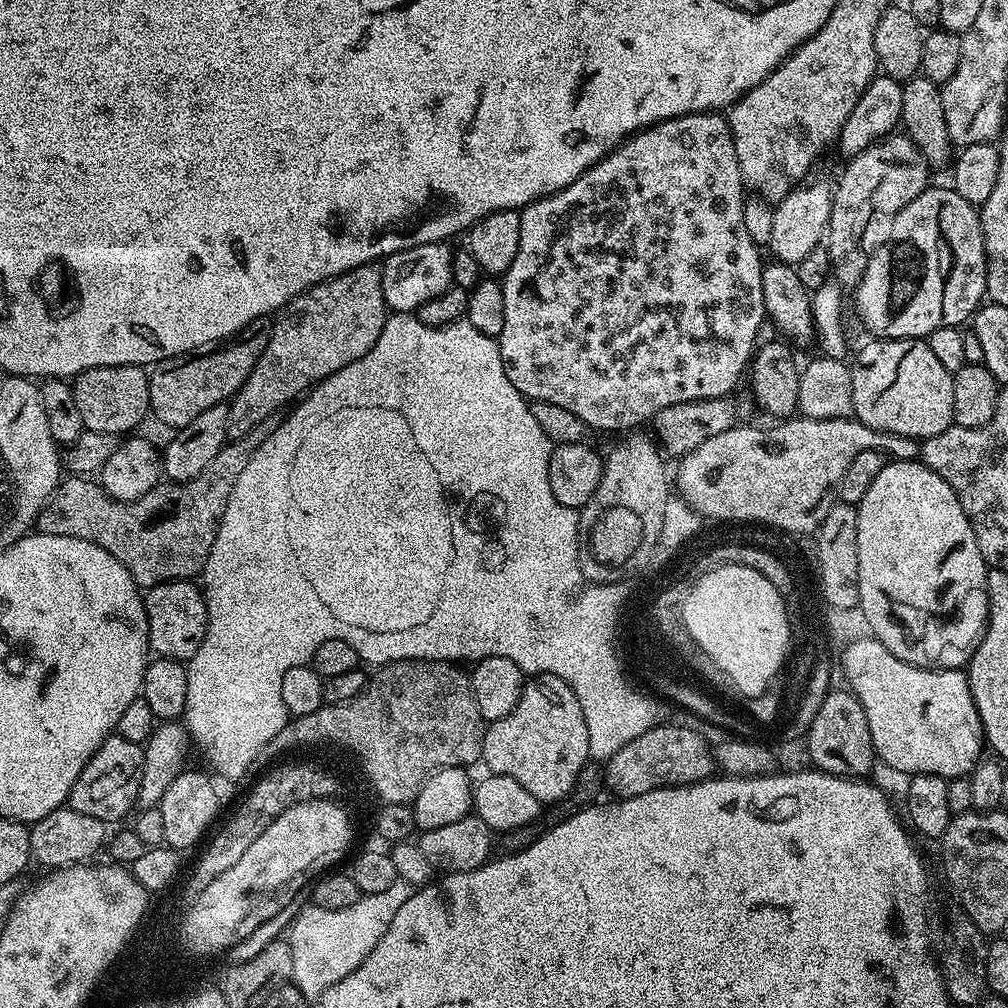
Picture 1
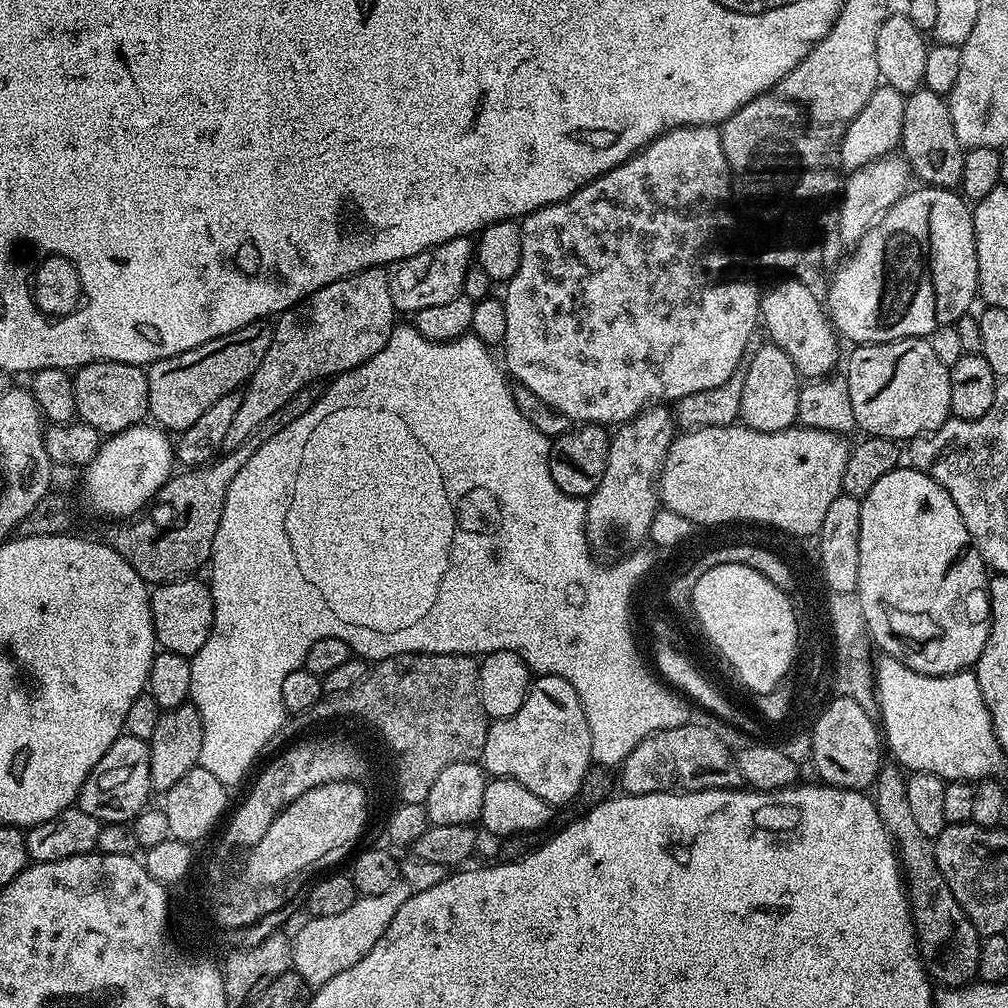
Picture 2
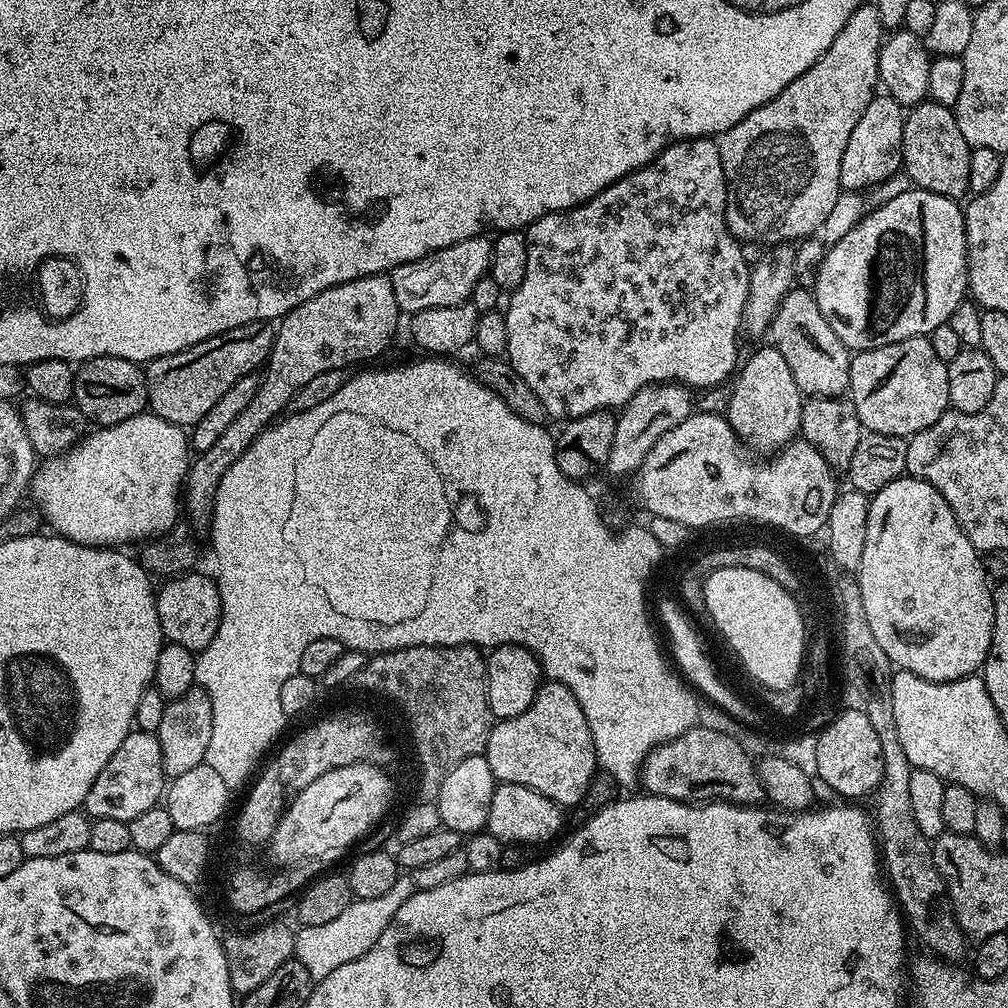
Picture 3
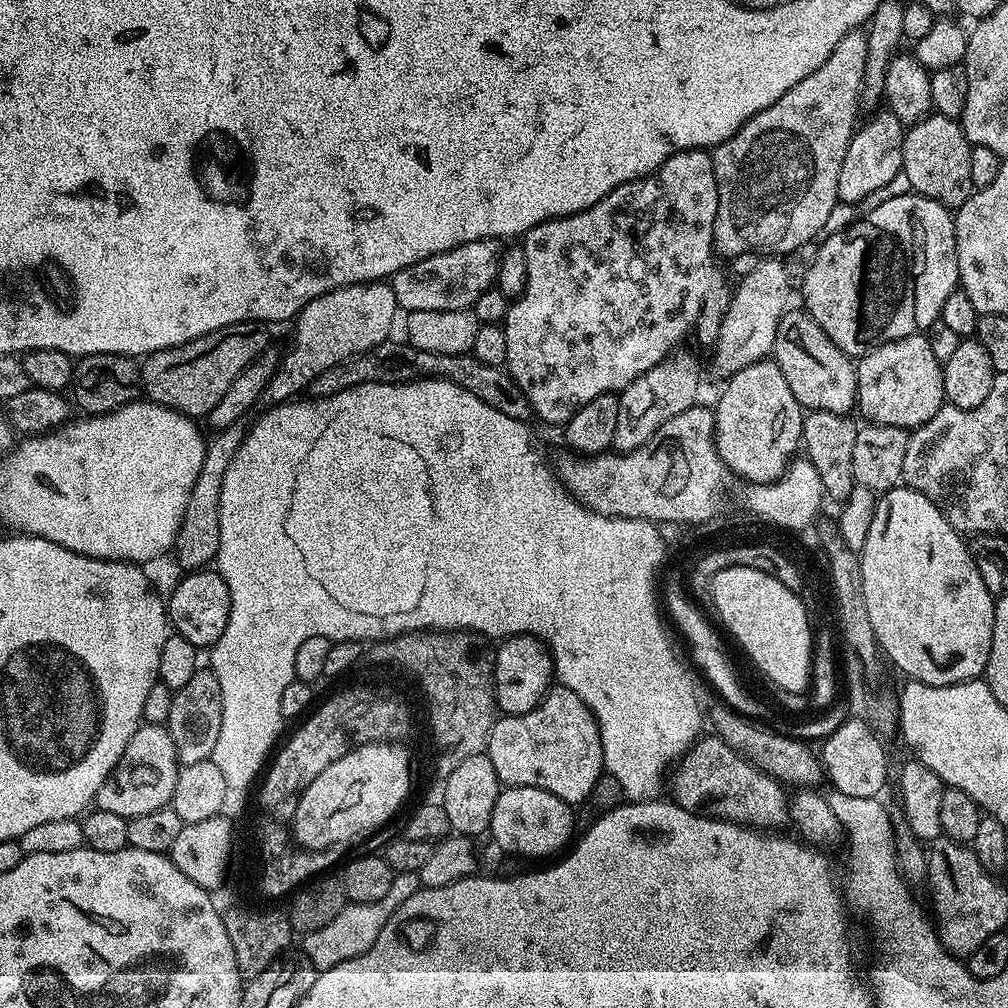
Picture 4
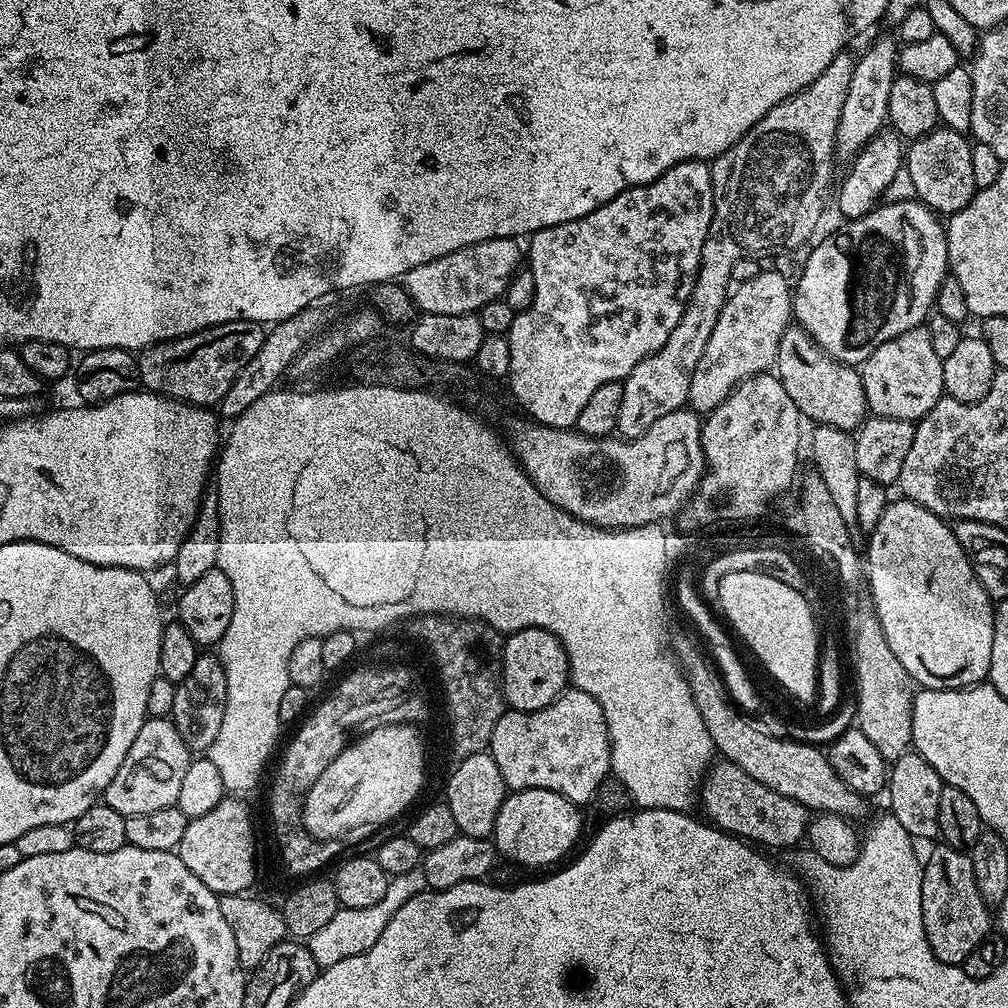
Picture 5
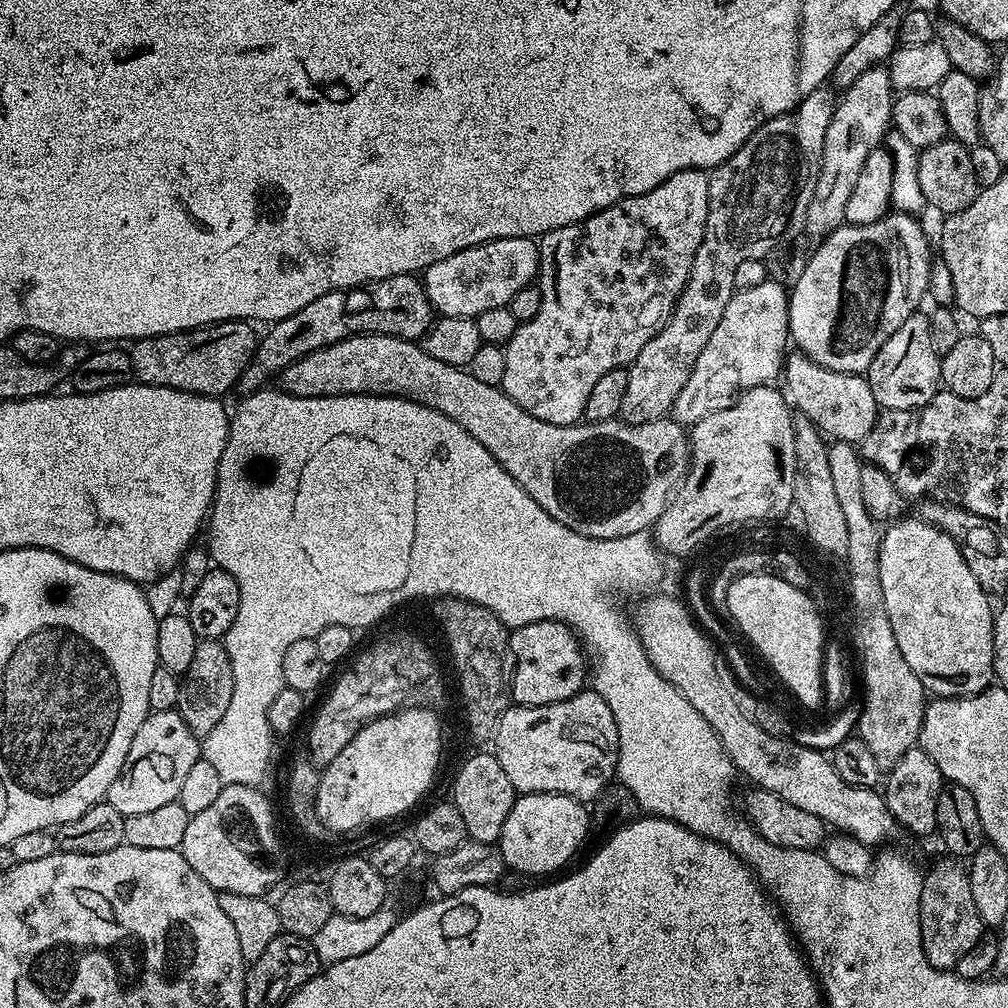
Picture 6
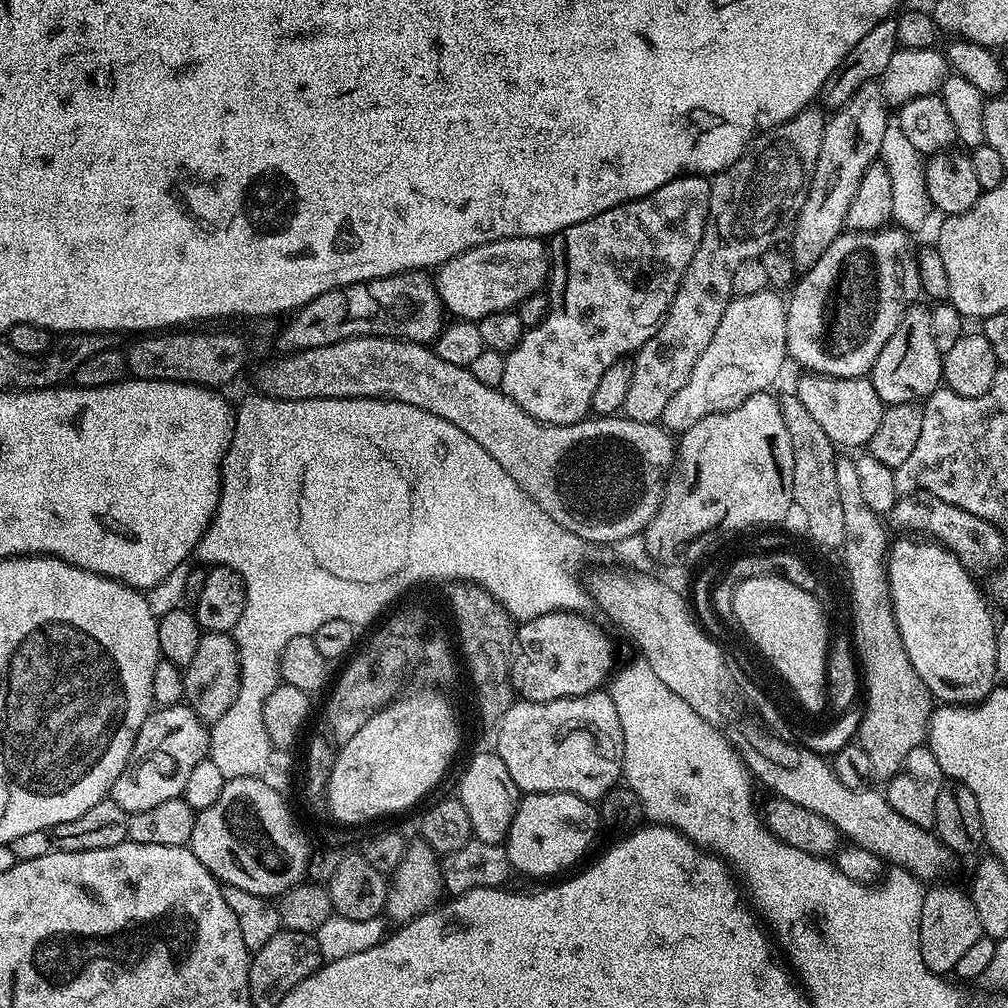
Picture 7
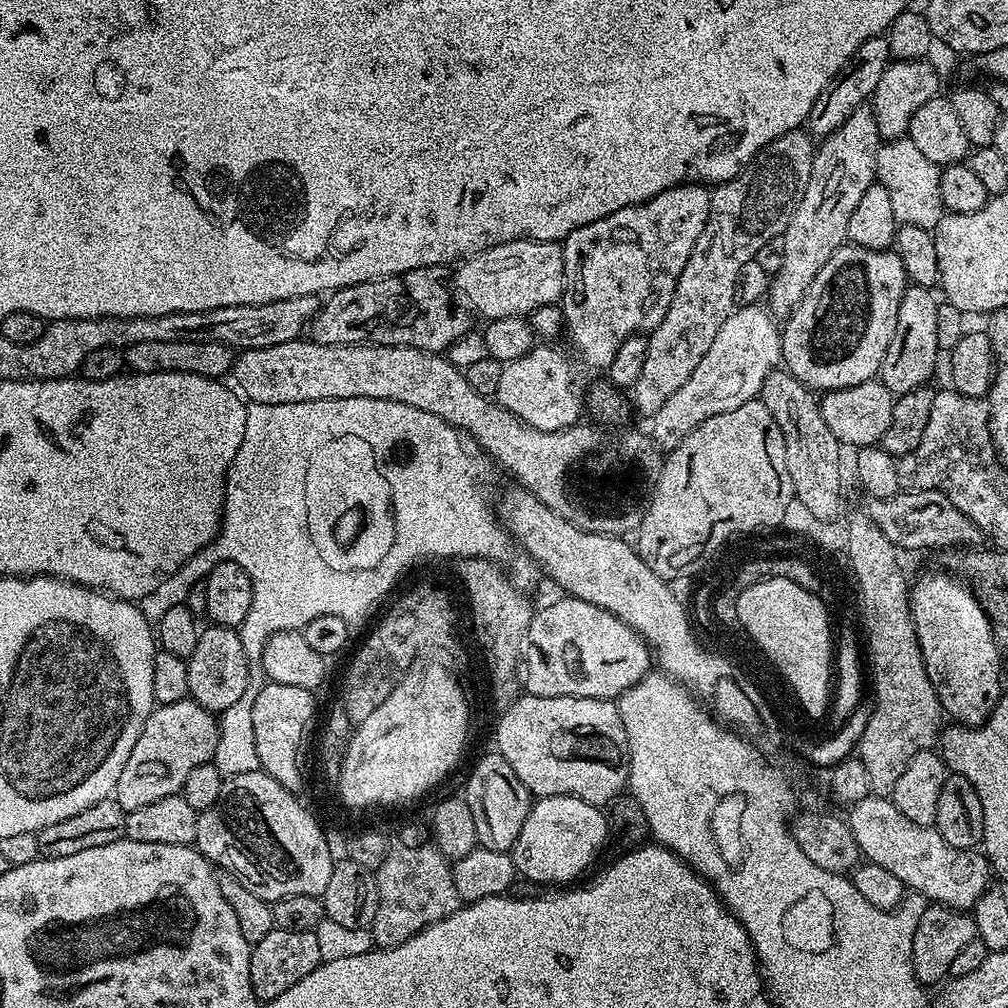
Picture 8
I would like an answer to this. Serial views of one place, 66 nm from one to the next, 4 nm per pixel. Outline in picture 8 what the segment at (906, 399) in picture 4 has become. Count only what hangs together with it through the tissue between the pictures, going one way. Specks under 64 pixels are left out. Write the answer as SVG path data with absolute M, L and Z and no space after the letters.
M910 286L902 294L894 338L890 338L890 346L886 346L878 373L880 383L885 384L893 394L925 387L936 368L936 355L941 355L942 350L938 346L938 296L935 295L937 293L931 288L915 286Z

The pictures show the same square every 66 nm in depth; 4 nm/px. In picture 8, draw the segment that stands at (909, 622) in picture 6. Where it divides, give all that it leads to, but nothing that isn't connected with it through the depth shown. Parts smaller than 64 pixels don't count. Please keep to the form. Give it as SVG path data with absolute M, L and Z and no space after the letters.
M928 572L918 577L916 585L911 585L908 605L912 608L912 621L916 623L916 637L922 650L924 669L938 694L941 709L947 715L949 712L957 725L982 726L1002 695L1000 648L992 637L994 625L975 596L955 575L944 572Z

